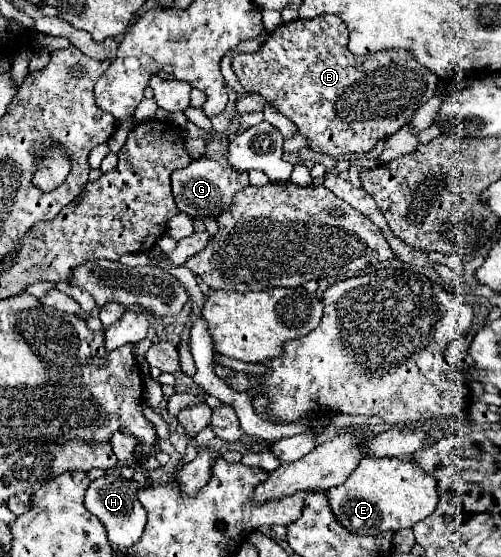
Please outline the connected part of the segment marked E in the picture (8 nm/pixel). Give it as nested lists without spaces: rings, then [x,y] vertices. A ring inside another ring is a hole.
[[[362,458],[360,466],[346,478],[342,486],[328,490],[330,506],[338,522],[356,534],[380,534],[384,530],[412,528],[438,506],[438,482],[418,470],[414,460],[400,458]]]

